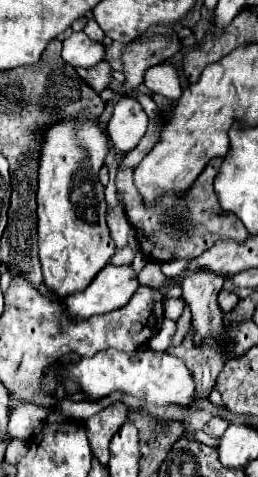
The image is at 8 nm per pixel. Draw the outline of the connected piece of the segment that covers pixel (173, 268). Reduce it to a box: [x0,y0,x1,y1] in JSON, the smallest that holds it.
[162,260,190,278]

